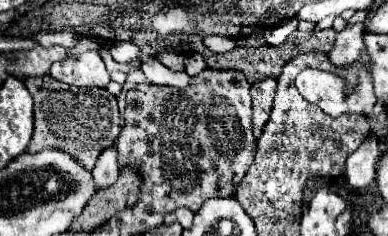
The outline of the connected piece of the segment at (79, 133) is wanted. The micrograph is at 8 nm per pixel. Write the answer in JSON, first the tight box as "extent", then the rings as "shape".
{"extent":[26,76,122,170],"shape":[[[52,76],[26,78],[28,92],[34,98],[34,134],[26,148],[28,154],[36,154],[46,148],[58,148],[70,154],[80,166],[92,170],[100,152],[112,146],[122,130],[116,98],[104,88],[74,88],[54,80]]]}

